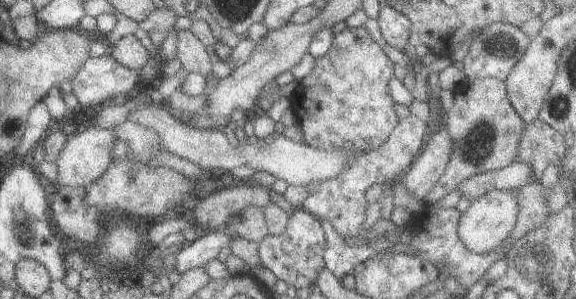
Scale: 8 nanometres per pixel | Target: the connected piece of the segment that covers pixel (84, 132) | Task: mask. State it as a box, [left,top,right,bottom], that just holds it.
[53,122,116,188]

